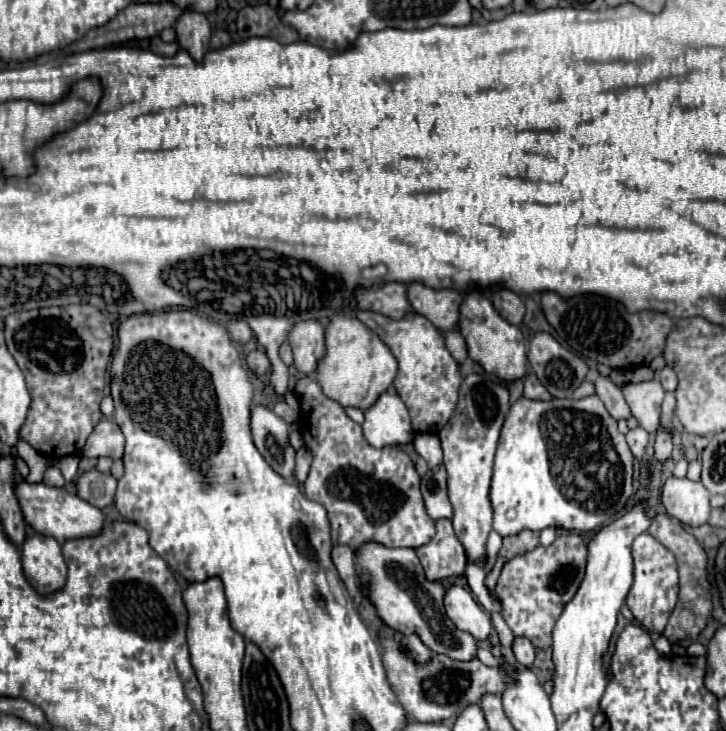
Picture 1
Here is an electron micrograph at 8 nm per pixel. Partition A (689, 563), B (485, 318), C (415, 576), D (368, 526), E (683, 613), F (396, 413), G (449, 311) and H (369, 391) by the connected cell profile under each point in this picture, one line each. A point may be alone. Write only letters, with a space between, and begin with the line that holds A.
A E
B
C
D
F
G
H

